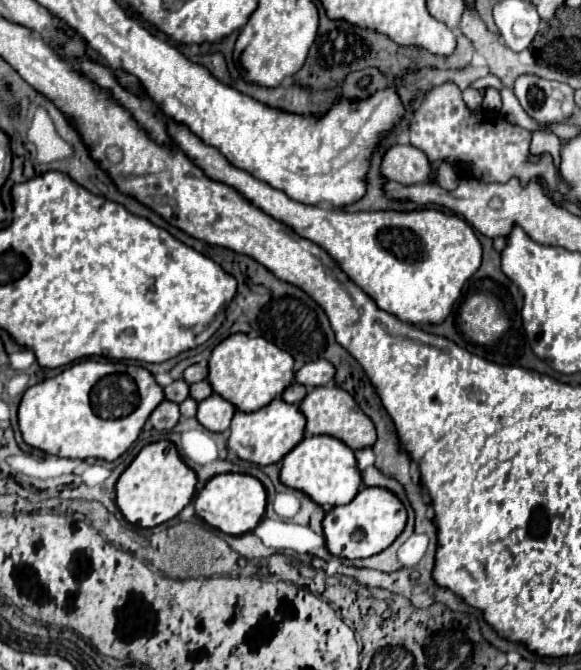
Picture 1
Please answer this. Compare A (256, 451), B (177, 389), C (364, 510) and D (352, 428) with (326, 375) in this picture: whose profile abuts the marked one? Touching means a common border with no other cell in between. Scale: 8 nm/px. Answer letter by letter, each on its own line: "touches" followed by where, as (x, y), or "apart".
A: apart
B: apart
C: apart
D: touches (321, 385)

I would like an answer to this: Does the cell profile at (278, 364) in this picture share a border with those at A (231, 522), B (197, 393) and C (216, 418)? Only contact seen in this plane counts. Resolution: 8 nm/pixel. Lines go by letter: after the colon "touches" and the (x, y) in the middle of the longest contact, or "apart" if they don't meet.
A: apart
B: touches (210, 384)
C: touches (226, 399)

